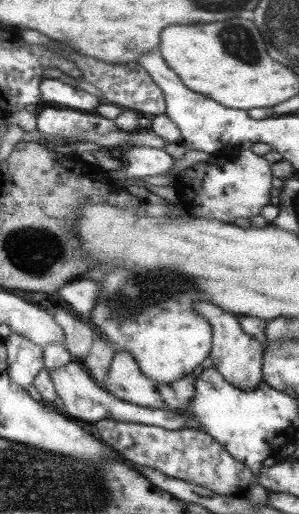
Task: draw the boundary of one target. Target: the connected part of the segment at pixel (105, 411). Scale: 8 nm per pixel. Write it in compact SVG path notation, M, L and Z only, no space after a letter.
M81 362L66 363L64 367L48 370L48 374L50 374L56 396L62 400L62 411L69 419L81 419L88 421L88 423L110 419L112 421L124 421L124 423L158 426L170 431L184 428L186 415L182 416L182 412L138 406L109 395L101 389L100 384L95 382Z

